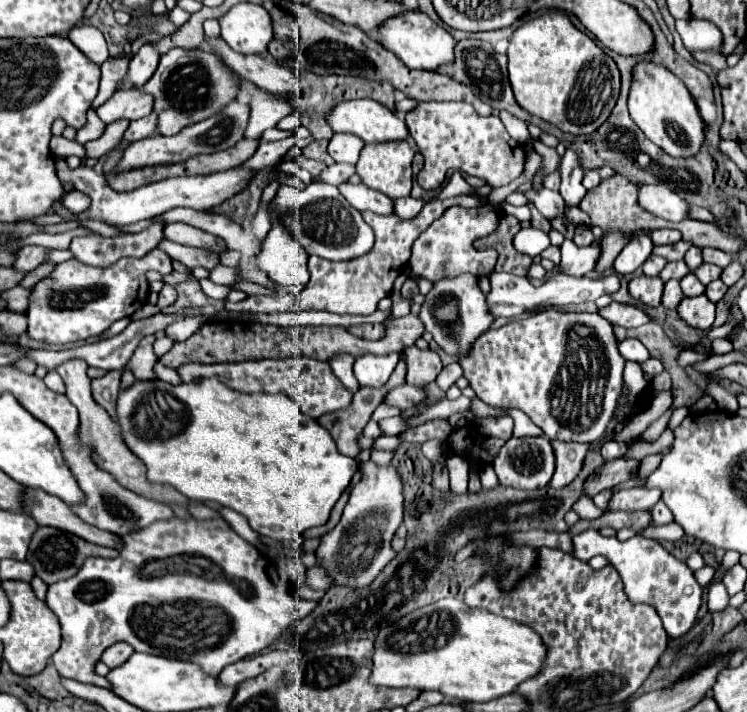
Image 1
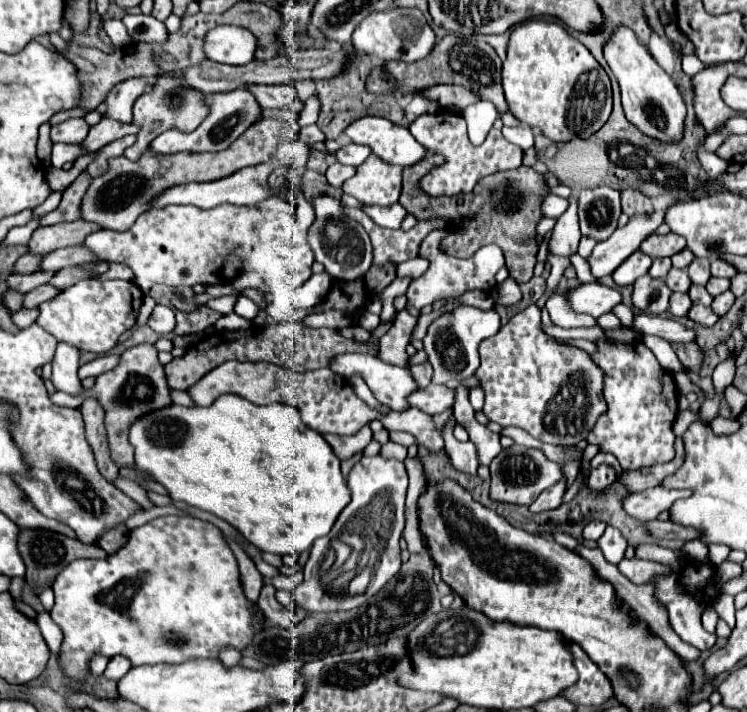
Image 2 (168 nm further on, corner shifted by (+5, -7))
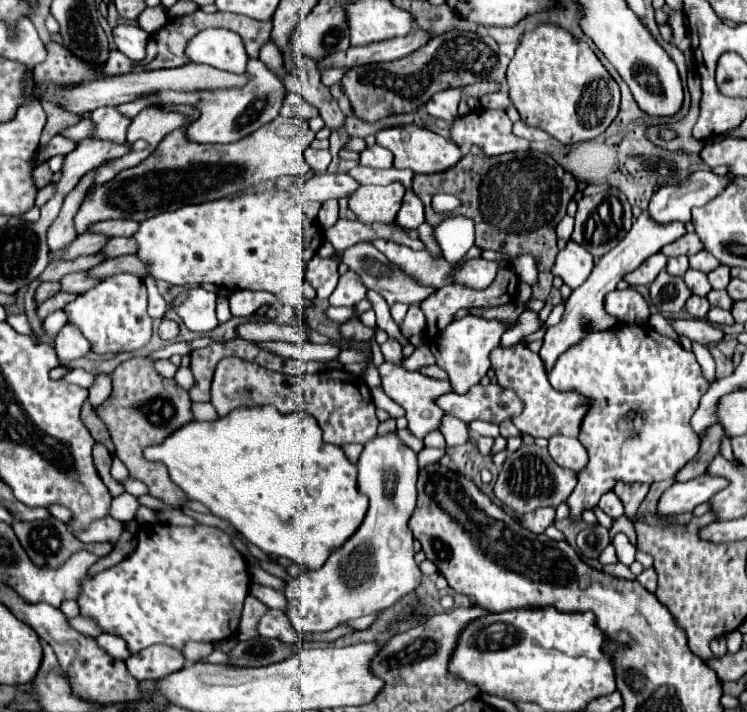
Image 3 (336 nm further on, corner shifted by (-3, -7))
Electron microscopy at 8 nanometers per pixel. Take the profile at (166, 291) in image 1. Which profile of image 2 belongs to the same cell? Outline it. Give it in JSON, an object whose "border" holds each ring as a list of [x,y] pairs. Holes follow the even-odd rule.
{"border":[[[157,305],[149,317],[149,327],[159,333],[159,335],[169,335],[175,329],[175,313],[165,307],[165,305]]]}

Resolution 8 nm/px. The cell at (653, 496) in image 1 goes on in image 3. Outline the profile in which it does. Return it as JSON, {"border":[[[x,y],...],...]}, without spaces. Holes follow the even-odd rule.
{"border":[[[701,475],[697,479],[675,483],[663,491],[657,503],[657,513],[661,517],[677,515],[677,513],[691,513],[699,503],[709,501],[717,491],[727,487],[727,479]]]}

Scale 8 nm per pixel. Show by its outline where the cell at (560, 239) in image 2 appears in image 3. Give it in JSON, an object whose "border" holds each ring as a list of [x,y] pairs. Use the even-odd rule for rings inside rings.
{"border":[[[569,239],[565,249],[559,251],[551,273],[559,275],[571,289],[577,289],[589,277],[589,271],[593,269],[593,265],[595,263],[589,251],[583,245]]]}

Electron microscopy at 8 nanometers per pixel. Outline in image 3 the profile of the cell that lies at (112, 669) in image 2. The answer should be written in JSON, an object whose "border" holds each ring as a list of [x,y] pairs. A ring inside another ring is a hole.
{"border":[[[147,647],[145,651],[139,651],[137,655],[131,655],[125,661],[129,673],[135,679],[159,679],[165,677],[185,665],[183,653],[173,651],[173,647]]]}

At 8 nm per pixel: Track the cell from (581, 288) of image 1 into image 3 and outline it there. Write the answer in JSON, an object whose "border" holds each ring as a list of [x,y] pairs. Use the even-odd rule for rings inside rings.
{"border":[[[615,289],[615,291],[611,291],[605,297],[605,311],[611,317],[617,317],[619,321],[637,323],[637,325],[643,319],[649,317],[649,305],[635,289],[625,289],[625,291]]]}

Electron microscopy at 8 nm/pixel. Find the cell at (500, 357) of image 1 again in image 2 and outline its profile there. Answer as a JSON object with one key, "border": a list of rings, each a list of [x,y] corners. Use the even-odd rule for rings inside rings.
{"border":[[[535,304],[511,317],[509,323],[499,329],[497,335],[485,339],[479,347],[479,353],[481,367],[475,375],[481,379],[481,387],[485,391],[483,413],[501,427],[521,427],[531,437],[551,445],[575,445],[589,435],[597,417],[607,409],[605,399],[601,395],[601,369],[591,361],[591,357],[583,349],[561,345],[553,337],[545,335],[541,329],[541,309]]]}

